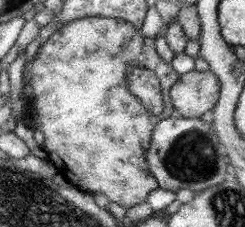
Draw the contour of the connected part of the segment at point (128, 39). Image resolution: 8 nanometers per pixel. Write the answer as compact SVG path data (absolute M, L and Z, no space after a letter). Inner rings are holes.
M89 16L66 23L40 45L35 59L24 67L24 79L28 79L34 92L32 98L27 99L31 108L29 117L43 133L43 150L48 155L46 160L69 183L79 185L81 191L103 193L109 201L115 201L127 210L138 203L145 203L149 193L158 188L157 180L145 161L145 153L149 150L151 133L157 123L176 115L169 89L179 76L172 64L165 63L159 57L155 39L144 36L142 29L133 27L132 23L124 19ZM130 65L149 69L160 79L163 101L163 112L160 115L152 115L129 91L126 75Z

